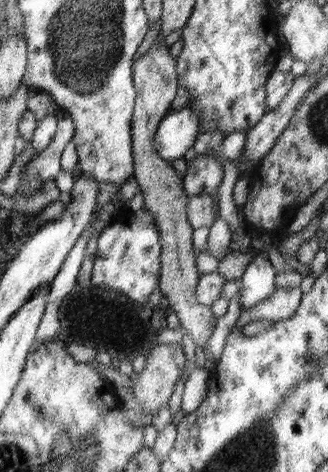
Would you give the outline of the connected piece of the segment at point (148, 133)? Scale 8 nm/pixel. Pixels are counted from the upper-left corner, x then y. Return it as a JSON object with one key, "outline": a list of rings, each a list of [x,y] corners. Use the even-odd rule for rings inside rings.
{"outline":[[[162,41],[144,53],[133,64],[133,80],[139,89],[135,114],[133,115],[133,156],[136,157],[136,175],[144,196],[144,207],[149,210],[160,229],[160,243],[163,248],[160,261],[160,291],[167,298],[170,307],[180,320],[180,326],[187,330],[195,346],[205,348],[215,328],[216,317],[212,308],[201,304],[196,299],[196,287],[201,272],[195,263],[193,253],[193,230],[188,220],[188,195],[183,185],[183,177],[173,169],[171,164],[161,158],[156,151],[155,136],[157,127],[163,122],[177,90],[175,80],[175,58],[169,54],[169,47]]]}

